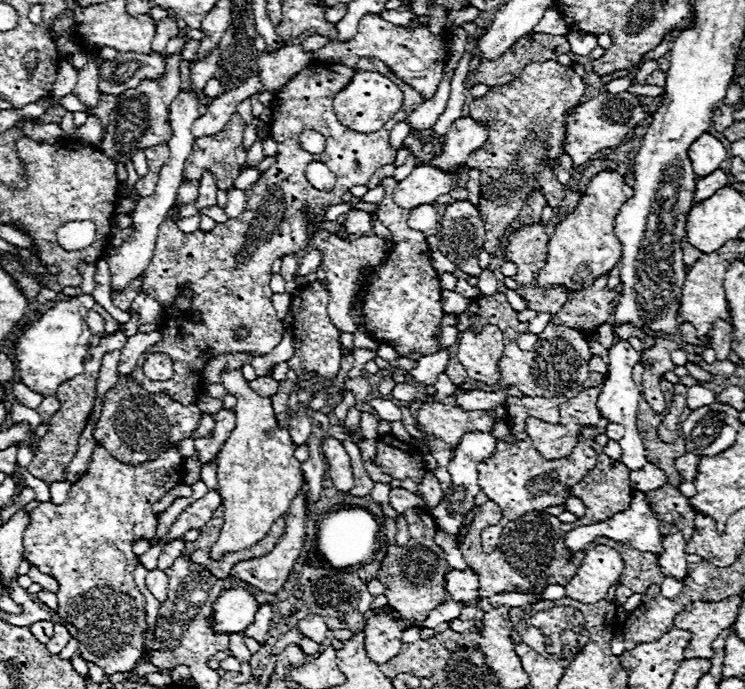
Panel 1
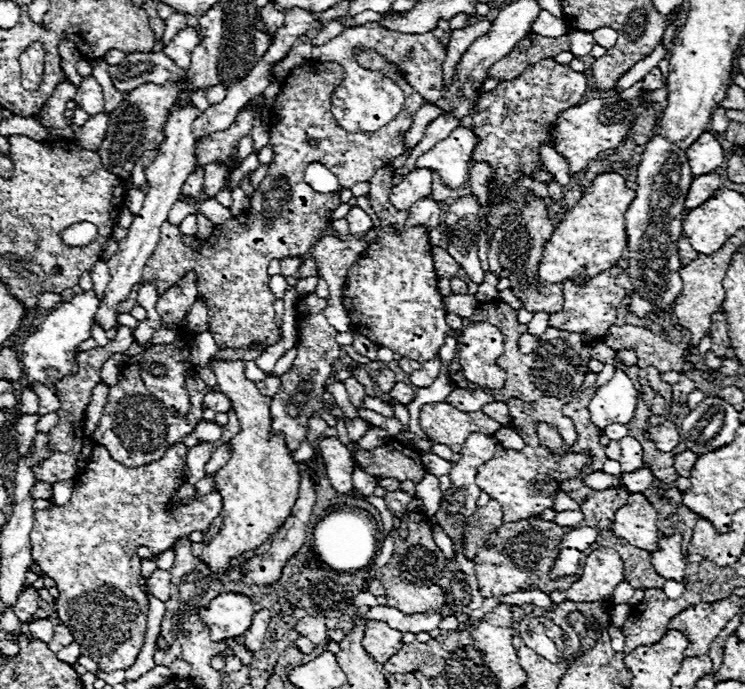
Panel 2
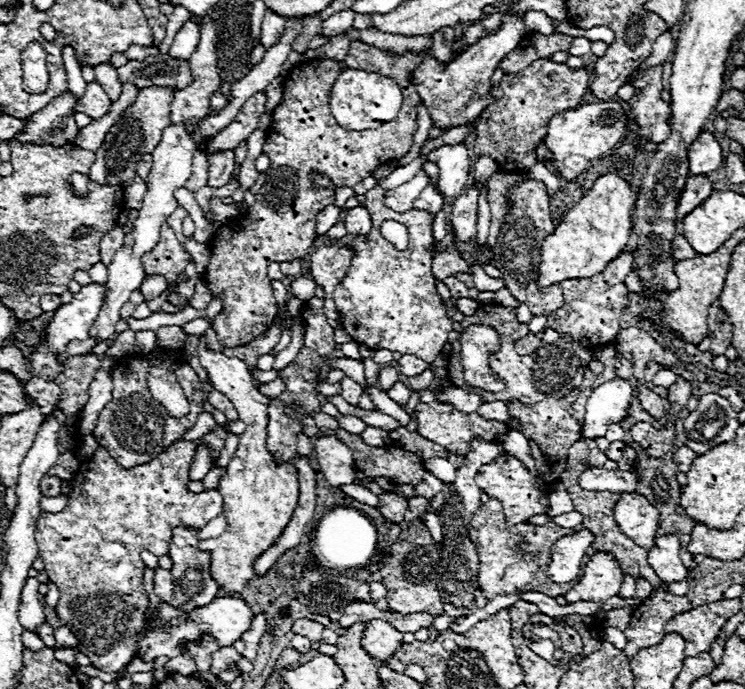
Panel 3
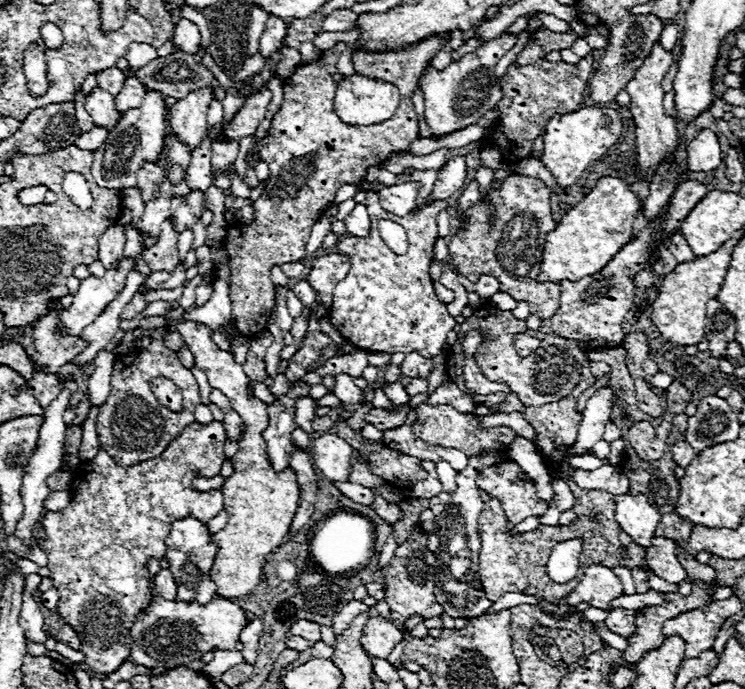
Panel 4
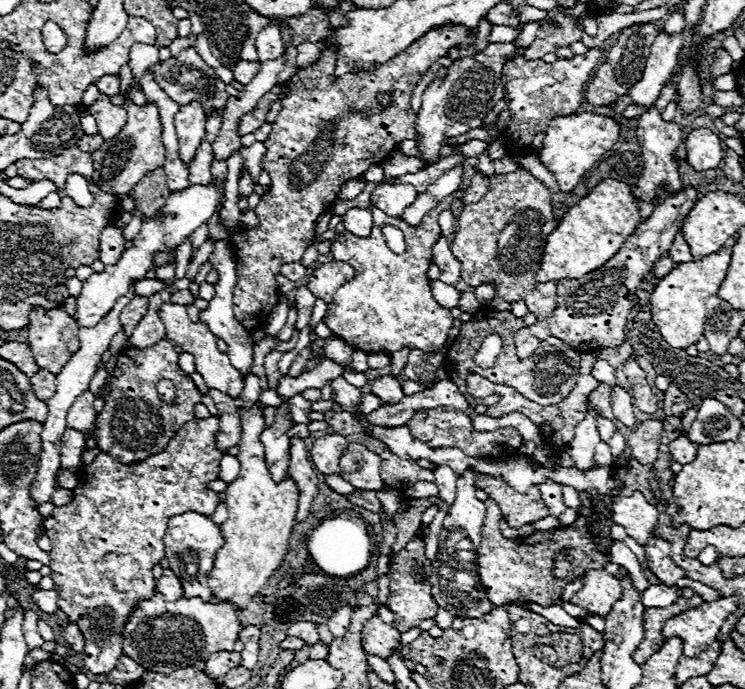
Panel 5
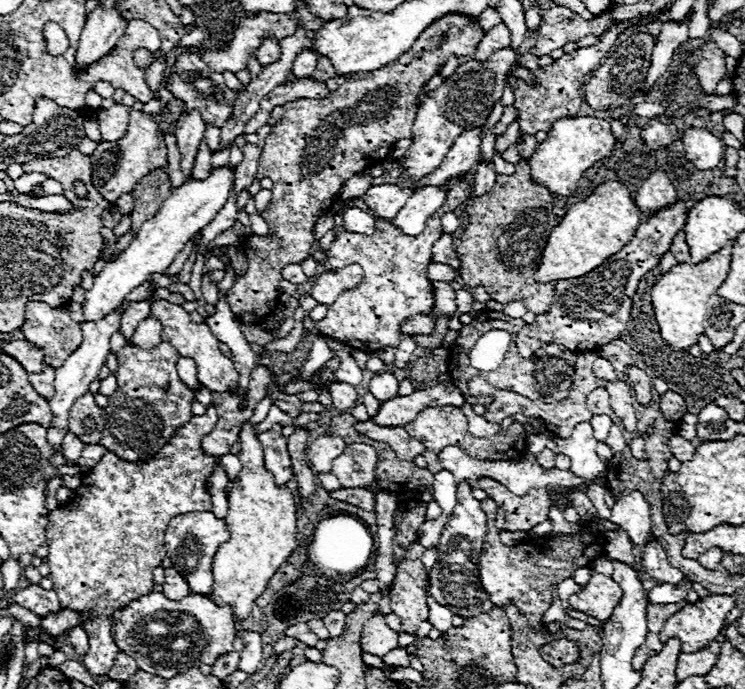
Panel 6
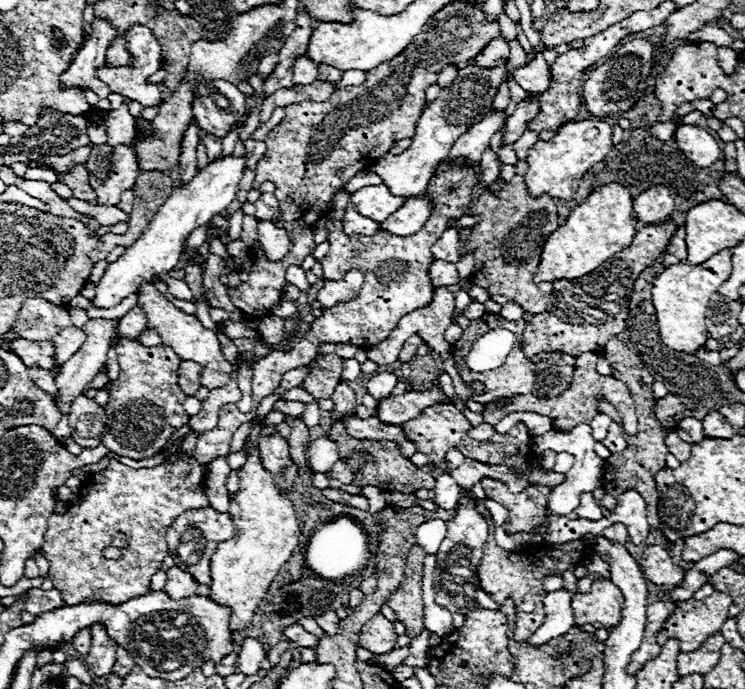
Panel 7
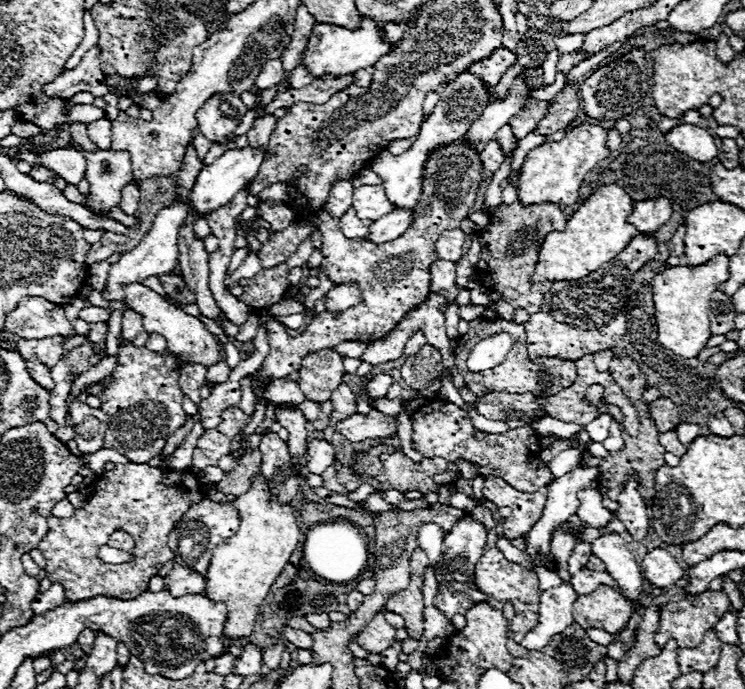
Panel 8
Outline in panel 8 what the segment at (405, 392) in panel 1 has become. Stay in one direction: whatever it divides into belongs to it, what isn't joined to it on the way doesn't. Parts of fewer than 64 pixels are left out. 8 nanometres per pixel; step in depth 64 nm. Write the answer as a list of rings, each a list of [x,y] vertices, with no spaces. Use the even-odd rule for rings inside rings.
[[[376,374],[368,382],[368,394],[370,394],[370,398],[382,398],[382,396],[386,396],[386,392],[388,392],[388,388],[390,388],[392,382],[394,380],[388,374]]]

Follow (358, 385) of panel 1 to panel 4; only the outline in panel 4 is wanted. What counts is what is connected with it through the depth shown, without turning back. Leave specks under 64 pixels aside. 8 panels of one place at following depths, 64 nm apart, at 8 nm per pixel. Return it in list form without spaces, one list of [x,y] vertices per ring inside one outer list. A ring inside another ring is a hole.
[[[340,374],[334,378],[334,392],[336,398],[340,398],[344,404],[360,404],[362,402],[362,390],[352,382],[348,374]]]

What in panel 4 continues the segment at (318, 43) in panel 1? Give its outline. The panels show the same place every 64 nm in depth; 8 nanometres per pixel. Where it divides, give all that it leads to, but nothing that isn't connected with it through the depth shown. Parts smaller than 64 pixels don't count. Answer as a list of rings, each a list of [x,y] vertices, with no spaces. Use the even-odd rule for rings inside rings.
[[[340,8],[324,18],[322,28],[324,32],[344,32],[354,26],[354,20],[356,20],[356,14],[350,8]]]

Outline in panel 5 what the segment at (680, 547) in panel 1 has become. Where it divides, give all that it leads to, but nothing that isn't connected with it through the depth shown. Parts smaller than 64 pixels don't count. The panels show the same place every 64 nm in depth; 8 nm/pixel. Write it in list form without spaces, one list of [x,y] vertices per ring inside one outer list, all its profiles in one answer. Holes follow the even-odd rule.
[[[650,538],[648,544],[644,544],[644,556],[654,576],[666,586],[676,586],[682,578],[686,578],[686,574],[670,560],[668,552],[670,552],[670,544],[666,540]]]

